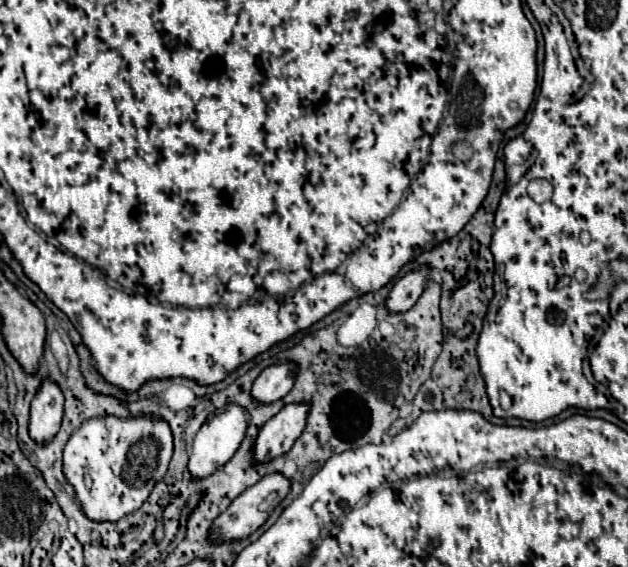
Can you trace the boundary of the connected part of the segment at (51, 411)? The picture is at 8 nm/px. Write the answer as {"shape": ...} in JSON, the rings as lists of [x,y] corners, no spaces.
{"shape":[[[45,380],[31,402],[29,436],[37,444],[49,444],[63,420],[63,394],[55,382]]]}

